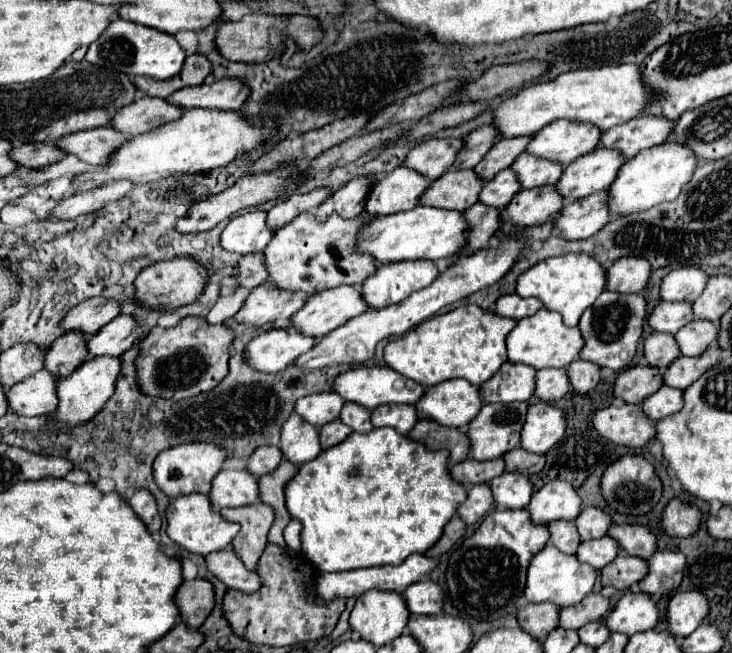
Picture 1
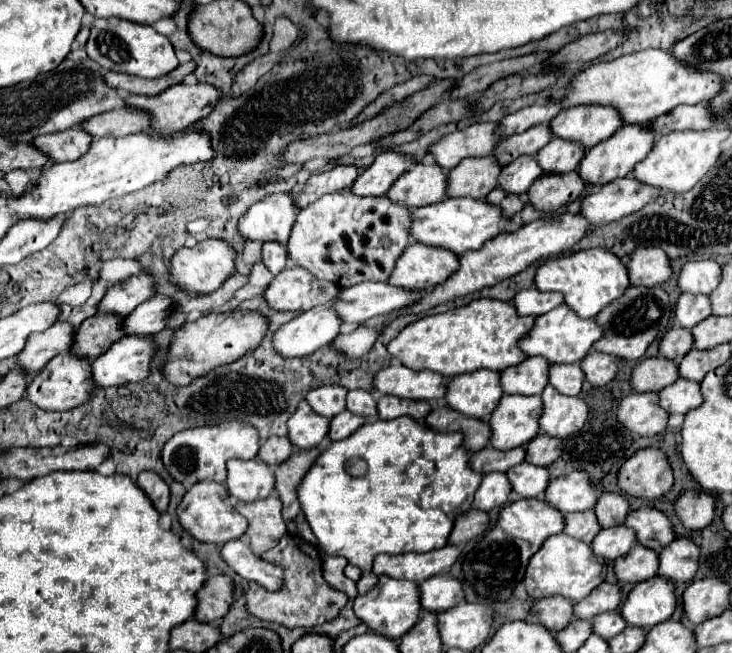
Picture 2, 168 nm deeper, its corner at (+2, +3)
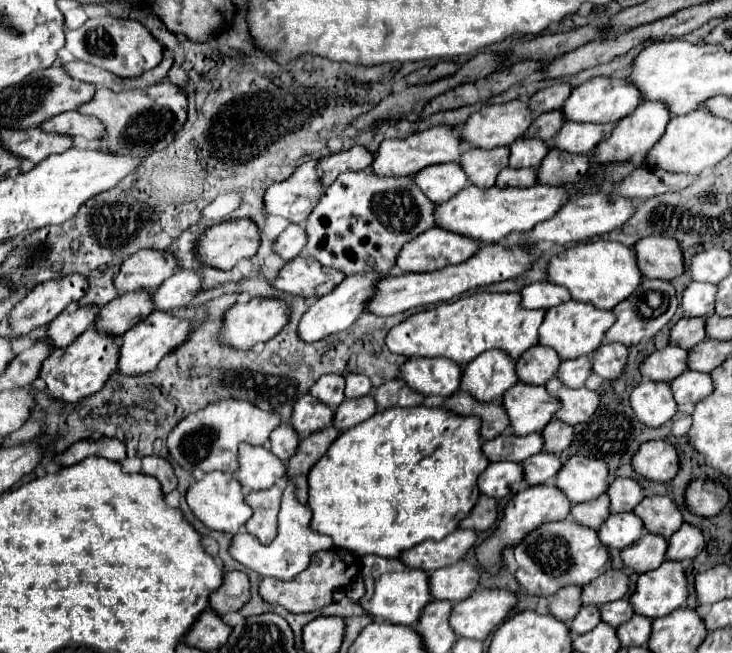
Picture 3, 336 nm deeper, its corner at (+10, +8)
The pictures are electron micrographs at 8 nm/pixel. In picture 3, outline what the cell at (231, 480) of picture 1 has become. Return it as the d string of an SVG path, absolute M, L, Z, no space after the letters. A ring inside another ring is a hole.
M247 442L239 446L237 480L247 492L271 488L281 478L285 478L285 462L279 460L269 448L251 446Z

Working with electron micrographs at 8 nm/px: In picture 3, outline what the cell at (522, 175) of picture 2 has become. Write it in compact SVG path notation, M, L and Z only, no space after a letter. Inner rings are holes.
M519 138L511 144L511 168L527 168L527 166L539 166L545 154L549 152L549 144L539 138Z

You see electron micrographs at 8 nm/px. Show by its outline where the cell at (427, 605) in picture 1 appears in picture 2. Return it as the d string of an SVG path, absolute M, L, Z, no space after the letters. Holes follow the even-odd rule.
M435 575L429 581L423 581L419 585L421 591L421 607L431 613L447 611L453 605L463 601L463 589L461 581L453 579L451 575Z

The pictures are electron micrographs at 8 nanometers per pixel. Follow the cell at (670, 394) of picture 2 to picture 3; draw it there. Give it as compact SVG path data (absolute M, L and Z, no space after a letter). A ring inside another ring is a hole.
M687 370L671 382L671 388L673 388L675 400L679 406L687 404L687 402L697 404L699 400L703 400L705 396L709 396L713 392L713 380L705 372Z

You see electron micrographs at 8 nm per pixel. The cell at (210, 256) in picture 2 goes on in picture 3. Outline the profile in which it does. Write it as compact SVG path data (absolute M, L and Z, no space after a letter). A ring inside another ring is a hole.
M225 220L205 230L203 238L197 244L197 256L201 262L213 268L231 270L239 260L255 256L259 244L261 236L253 220Z

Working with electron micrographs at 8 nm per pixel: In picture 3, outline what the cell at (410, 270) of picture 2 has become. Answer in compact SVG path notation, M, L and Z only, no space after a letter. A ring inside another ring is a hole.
M435 226L403 246L397 266L401 272L433 272L449 264L465 262L479 246L469 236L445 232L445 228Z

